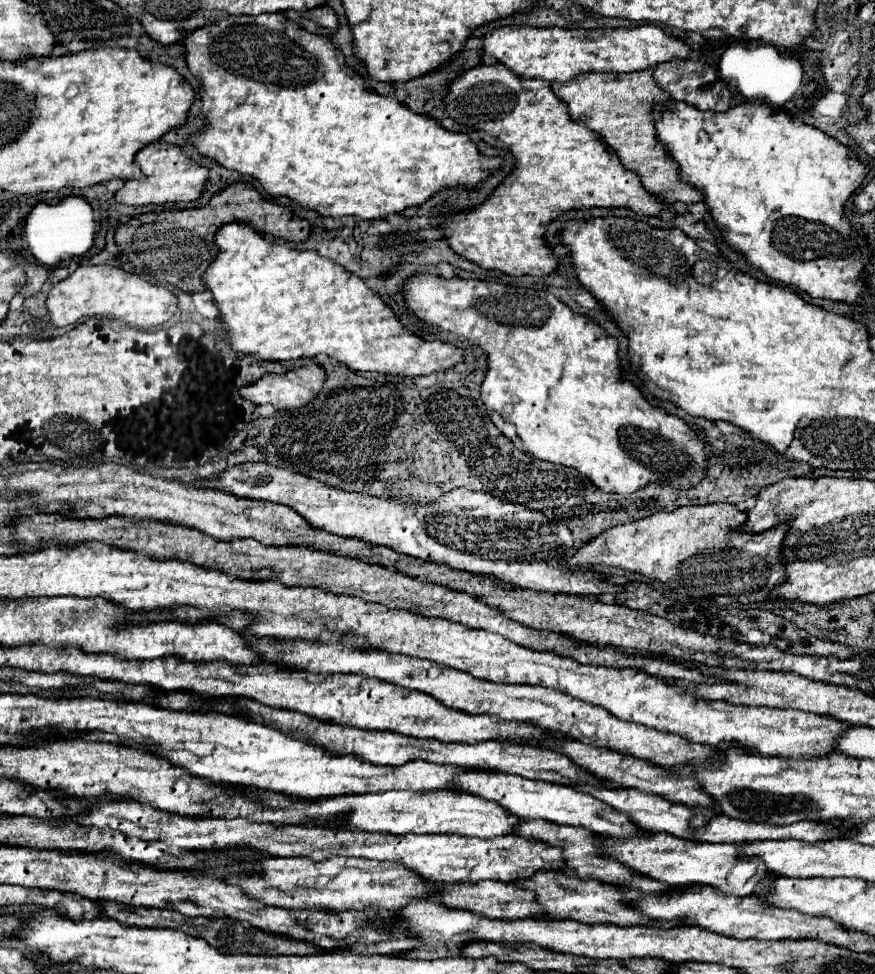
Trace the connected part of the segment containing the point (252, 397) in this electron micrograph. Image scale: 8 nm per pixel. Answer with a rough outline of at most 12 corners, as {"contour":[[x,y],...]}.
{"contour":[[314,362],[266,374],[240,388],[254,404],[276,410],[308,406],[326,372]]}

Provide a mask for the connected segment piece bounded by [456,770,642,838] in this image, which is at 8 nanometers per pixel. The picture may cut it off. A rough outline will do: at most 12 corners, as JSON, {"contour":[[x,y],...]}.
{"contour":[[494,770],[456,774],[456,790],[516,818],[636,836],[626,814],[564,784]]}

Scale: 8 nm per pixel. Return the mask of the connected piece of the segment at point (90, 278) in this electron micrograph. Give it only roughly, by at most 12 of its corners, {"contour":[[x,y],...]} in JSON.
{"contour":[[78,266],[52,286],[58,328],[116,318],[154,328],[178,310],[170,290],[116,266]]}

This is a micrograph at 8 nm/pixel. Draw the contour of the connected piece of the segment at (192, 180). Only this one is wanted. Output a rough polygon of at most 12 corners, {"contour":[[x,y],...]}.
{"contour":[[144,146],[134,162],[146,180],[128,180],[116,202],[194,202],[208,180],[178,146]]}

